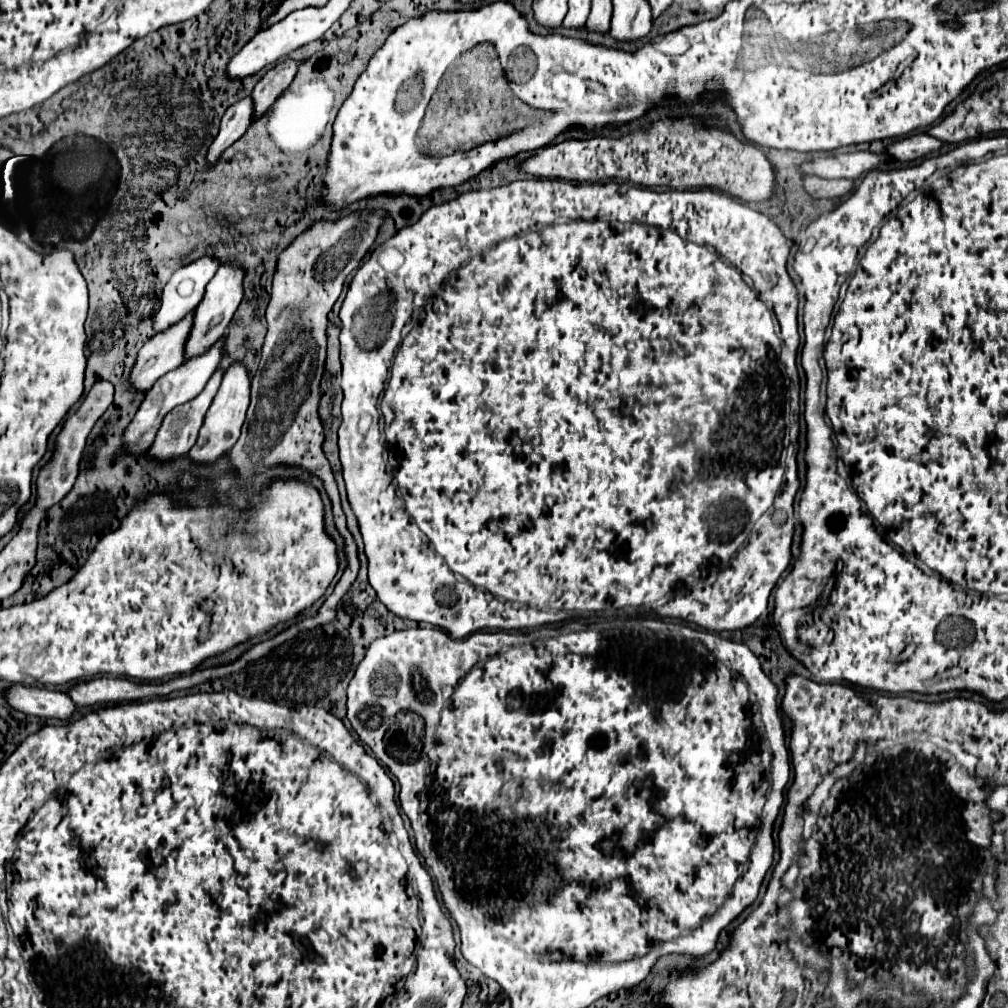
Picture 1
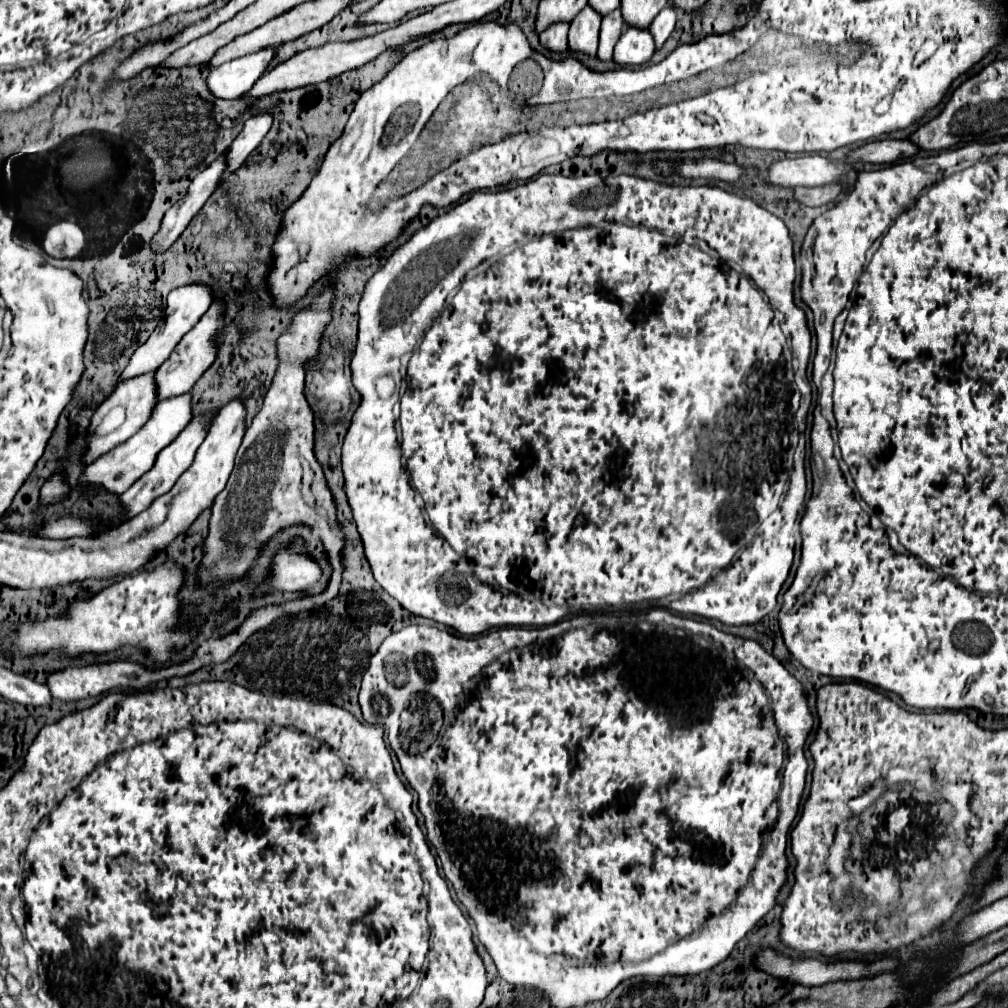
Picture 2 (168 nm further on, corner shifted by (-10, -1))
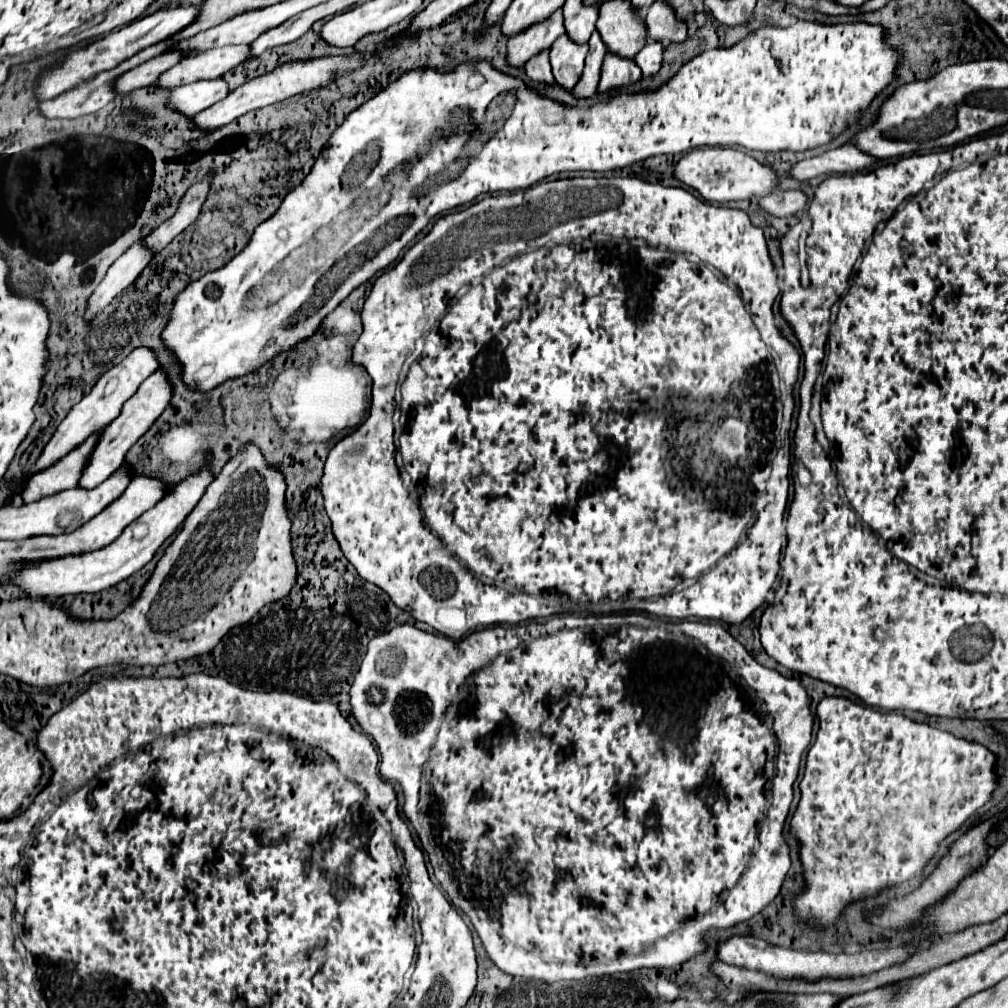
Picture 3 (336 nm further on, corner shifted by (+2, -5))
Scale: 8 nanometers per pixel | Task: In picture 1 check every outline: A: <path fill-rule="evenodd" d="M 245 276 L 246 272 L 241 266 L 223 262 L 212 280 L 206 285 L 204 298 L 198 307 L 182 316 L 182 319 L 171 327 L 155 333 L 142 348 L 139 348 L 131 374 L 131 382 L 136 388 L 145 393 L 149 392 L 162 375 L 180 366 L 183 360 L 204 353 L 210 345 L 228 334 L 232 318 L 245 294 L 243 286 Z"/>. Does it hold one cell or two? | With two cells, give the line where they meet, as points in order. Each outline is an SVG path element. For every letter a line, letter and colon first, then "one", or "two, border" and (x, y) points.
A: two, border (195, 310), (193, 322), (185, 341), (185, 359)

